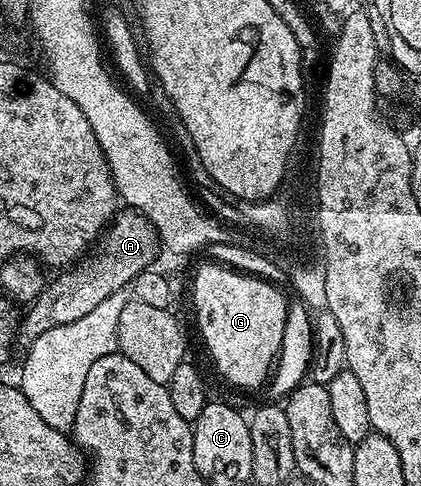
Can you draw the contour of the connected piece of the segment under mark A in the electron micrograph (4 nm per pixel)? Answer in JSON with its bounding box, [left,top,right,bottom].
[19,209,161,349]

